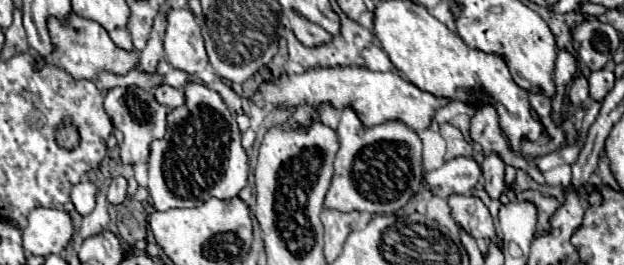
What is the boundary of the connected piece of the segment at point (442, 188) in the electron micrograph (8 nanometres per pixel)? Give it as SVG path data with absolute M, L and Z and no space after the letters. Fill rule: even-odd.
M455 157L451 161L445 161L443 167L427 173L427 183L433 187L433 193L439 195L439 197L443 197L443 199L447 199L453 193L461 193L461 195L469 193L477 185L479 179L481 179L481 167L471 157Z

